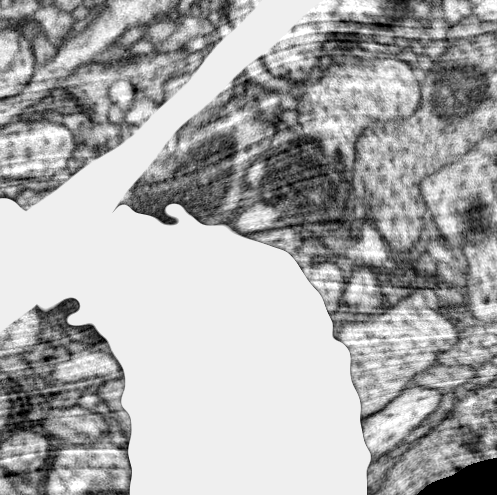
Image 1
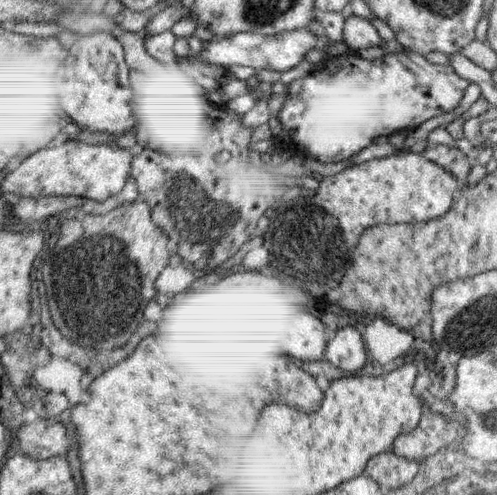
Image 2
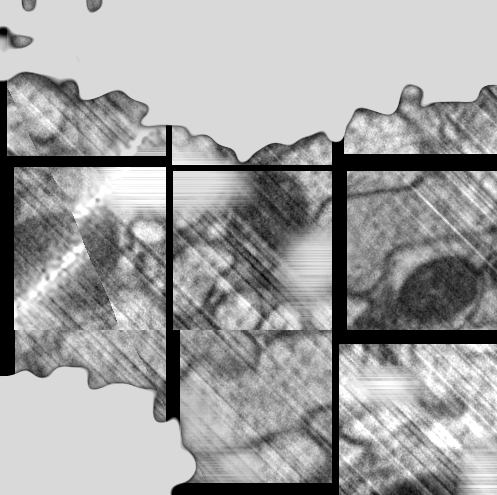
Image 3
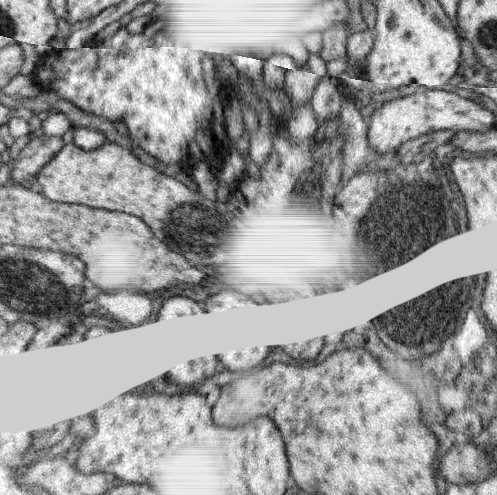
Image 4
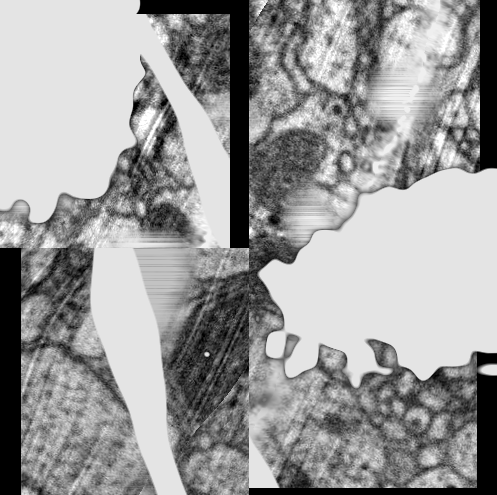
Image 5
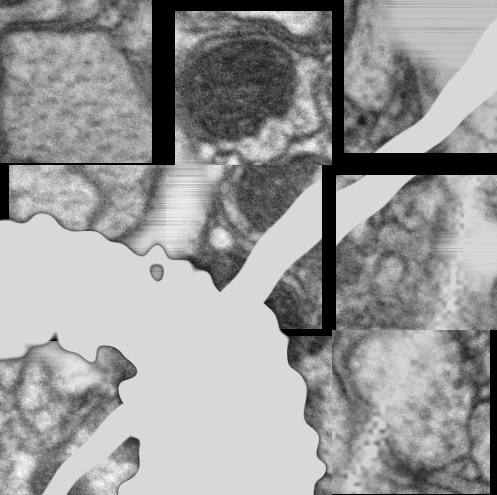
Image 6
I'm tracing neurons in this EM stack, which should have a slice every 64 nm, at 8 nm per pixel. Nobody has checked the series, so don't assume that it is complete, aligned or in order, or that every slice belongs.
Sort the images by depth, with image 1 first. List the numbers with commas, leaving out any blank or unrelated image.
1, 6, 5, 2, 3, 4

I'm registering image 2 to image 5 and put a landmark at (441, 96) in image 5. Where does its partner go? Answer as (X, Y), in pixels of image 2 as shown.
(149, 59)

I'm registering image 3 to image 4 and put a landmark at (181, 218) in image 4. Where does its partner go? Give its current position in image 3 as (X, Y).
(286, 199)

